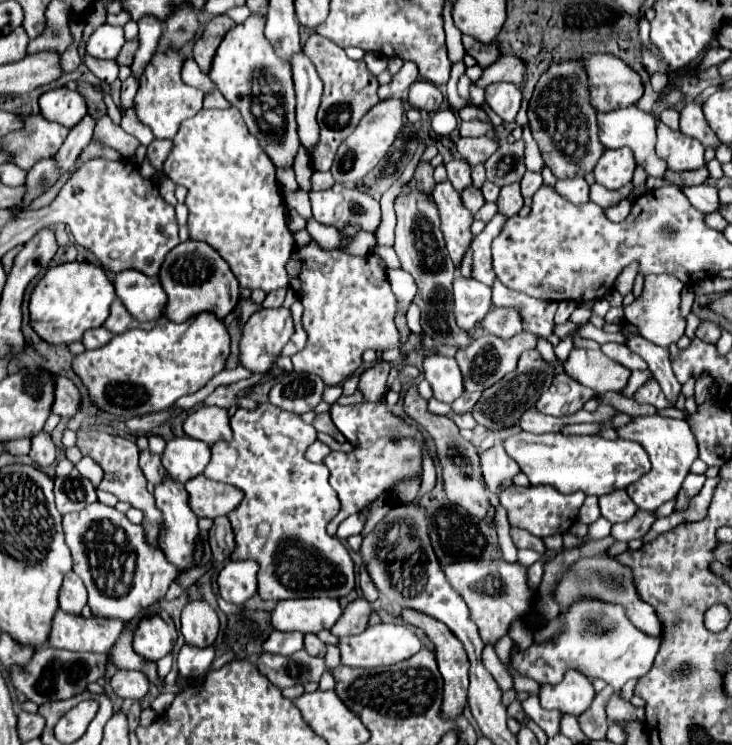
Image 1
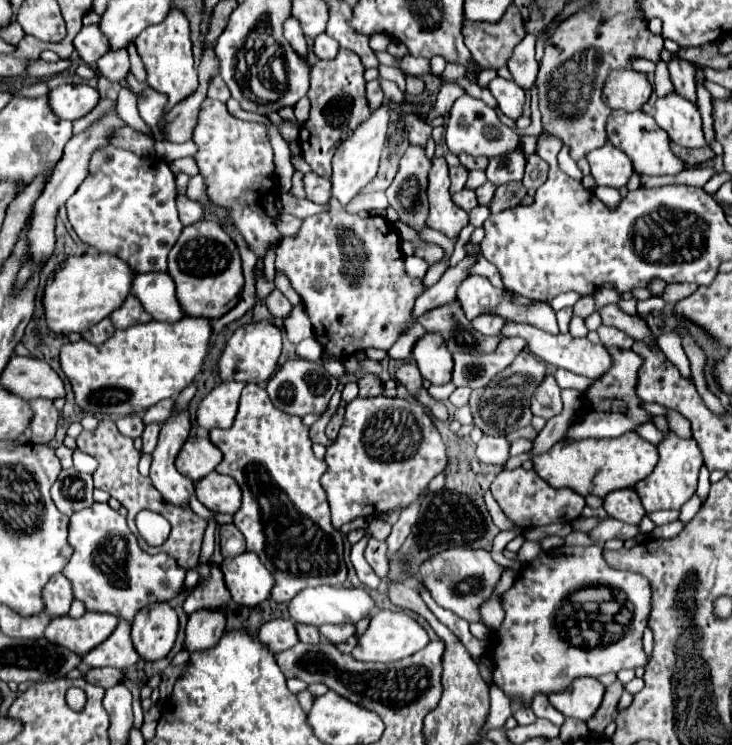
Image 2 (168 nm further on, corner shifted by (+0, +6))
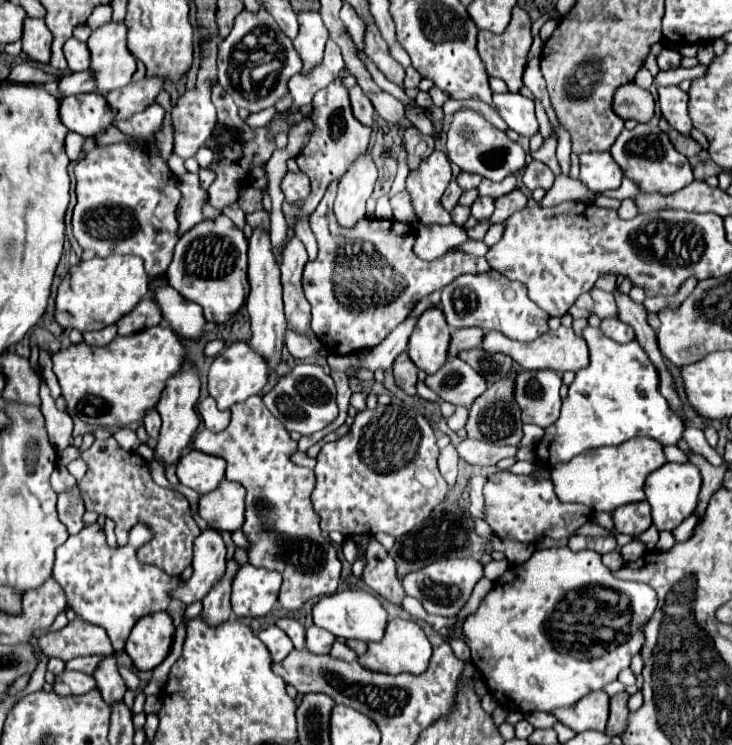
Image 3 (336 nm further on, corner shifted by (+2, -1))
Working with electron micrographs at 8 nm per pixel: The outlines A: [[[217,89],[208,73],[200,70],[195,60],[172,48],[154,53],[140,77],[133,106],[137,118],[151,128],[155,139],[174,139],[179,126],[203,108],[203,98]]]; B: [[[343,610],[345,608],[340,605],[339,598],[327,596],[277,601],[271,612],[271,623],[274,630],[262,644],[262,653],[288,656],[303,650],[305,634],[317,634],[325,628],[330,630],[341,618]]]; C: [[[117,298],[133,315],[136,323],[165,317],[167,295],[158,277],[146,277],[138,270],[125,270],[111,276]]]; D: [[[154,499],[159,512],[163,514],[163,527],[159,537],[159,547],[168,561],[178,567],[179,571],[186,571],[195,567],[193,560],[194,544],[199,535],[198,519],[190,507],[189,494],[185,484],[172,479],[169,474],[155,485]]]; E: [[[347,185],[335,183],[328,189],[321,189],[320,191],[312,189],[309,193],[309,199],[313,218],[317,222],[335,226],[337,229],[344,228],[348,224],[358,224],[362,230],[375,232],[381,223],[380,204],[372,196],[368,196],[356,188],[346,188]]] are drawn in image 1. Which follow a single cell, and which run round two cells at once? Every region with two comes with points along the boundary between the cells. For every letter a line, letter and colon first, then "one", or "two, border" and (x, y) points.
A: two, border (185, 57), (180, 70), (180, 77), (186, 83), (197, 87), (204, 95)
B: two, border (274, 629), (282, 631), (295, 630), (304, 635)
C: one
D: one
E: one

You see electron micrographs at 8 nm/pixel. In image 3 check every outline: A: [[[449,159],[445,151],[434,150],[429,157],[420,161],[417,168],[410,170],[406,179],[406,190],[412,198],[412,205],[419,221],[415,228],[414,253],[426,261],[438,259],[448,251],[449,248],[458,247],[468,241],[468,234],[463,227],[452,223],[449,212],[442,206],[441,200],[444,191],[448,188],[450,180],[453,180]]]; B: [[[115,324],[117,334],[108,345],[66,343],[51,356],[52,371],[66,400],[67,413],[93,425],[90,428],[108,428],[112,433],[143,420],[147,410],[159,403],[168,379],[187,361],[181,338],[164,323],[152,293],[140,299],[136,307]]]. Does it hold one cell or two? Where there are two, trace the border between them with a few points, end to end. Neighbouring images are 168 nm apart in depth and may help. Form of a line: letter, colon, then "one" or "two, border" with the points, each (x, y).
A: two, border (419, 221), (426, 224), (445, 224), (451, 222)
B: two, border (163, 323), (161, 322), (126, 335), (117, 334)

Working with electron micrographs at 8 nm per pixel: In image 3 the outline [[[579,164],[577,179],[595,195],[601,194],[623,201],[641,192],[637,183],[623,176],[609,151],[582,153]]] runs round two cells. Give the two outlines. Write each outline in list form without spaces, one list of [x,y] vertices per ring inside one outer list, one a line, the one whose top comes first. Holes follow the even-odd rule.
[[[609,151],[582,153],[579,164],[577,179],[595,195],[621,186],[623,173]]]
[[[627,177],[622,178],[622,182],[620,183],[621,186],[615,189],[608,189],[607,191],[603,191],[601,195],[612,197],[619,199],[620,201],[623,201],[627,198],[635,197],[636,195],[639,195],[640,188],[638,187],[637,183],[634,183],[634,181],[628,179]]]

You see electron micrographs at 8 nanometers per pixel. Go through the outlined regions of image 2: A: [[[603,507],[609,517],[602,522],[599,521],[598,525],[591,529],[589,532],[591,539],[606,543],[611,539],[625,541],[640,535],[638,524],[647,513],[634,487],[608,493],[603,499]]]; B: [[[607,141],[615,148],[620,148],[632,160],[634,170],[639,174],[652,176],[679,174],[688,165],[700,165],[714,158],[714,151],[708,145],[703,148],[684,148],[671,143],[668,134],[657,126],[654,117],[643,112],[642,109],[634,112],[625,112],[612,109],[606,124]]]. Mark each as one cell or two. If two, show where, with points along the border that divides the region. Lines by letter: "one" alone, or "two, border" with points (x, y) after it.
A: two, border (609, 517), (623, 521), (637, 524)
B: two, border (671, 143), (669, 148), (687, 165)

